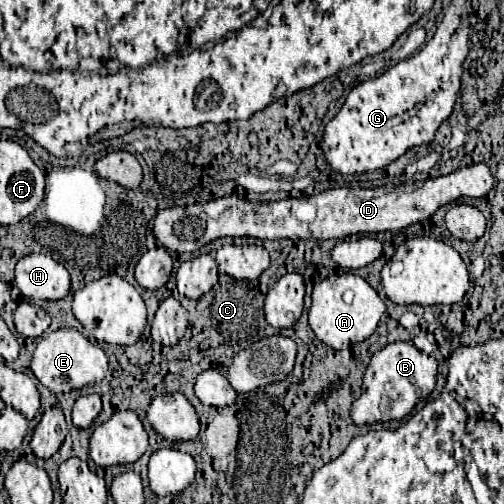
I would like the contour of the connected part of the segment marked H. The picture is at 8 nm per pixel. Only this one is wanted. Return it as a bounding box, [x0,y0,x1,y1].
[16,254,70,300]

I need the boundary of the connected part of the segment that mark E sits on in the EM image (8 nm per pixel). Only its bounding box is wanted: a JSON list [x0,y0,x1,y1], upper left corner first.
[30,328,108,394]

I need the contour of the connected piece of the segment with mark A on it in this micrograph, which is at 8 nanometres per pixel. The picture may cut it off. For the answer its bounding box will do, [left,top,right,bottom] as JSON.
[308,274,386,350]

